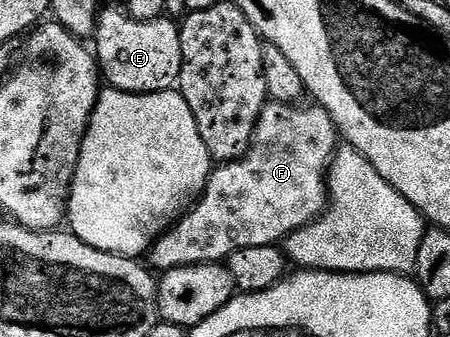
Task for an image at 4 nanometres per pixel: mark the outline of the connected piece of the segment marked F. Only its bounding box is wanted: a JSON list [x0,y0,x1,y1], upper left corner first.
[149,102,341,269]

